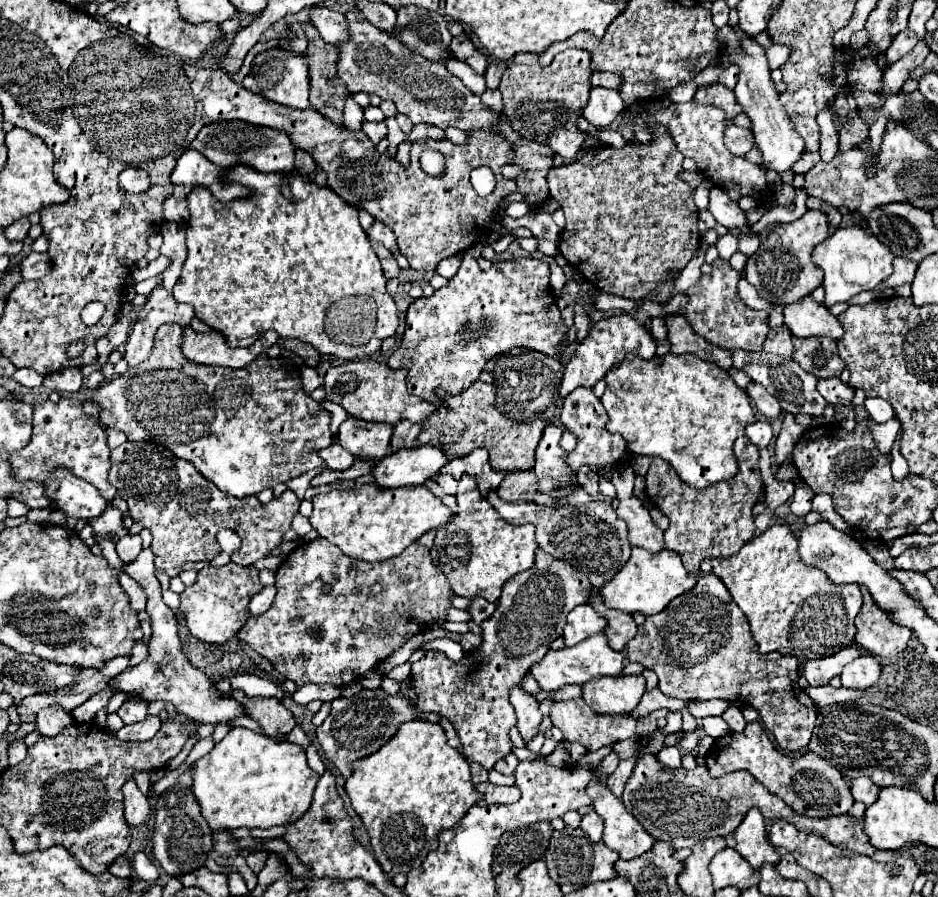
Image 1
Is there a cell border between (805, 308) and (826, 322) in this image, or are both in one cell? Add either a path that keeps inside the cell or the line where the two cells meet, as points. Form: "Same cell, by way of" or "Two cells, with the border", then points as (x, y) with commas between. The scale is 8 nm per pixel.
Same cell, by way of (814, 320)

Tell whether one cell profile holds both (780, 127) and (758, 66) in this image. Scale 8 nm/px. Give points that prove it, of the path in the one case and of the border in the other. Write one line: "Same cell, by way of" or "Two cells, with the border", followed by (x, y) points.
Same cell, by way of (769, 97)

